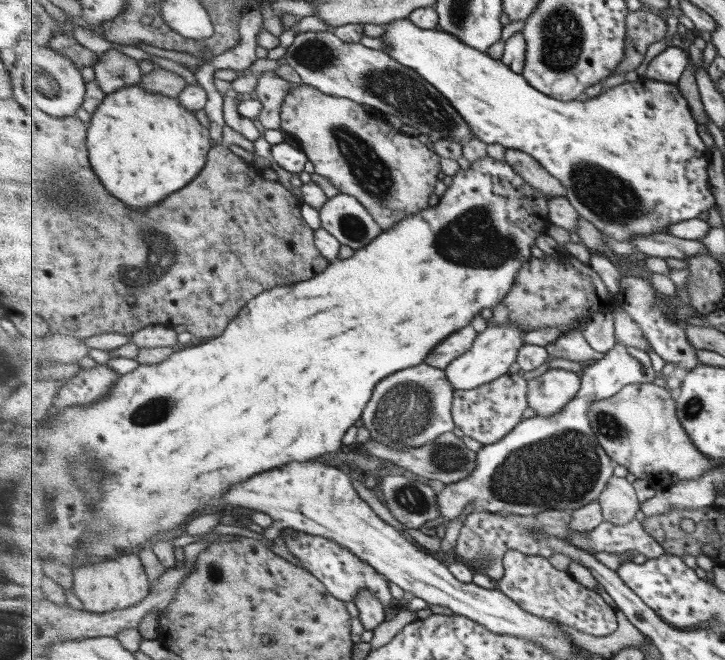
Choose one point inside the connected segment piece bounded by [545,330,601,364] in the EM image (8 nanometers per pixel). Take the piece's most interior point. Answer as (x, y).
(573, 346)

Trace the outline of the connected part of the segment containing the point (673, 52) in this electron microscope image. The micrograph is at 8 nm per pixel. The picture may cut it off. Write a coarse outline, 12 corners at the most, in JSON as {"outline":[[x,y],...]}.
{"outline":[[667,47],[649,61],[644,79],[677,83],[692,61]]}

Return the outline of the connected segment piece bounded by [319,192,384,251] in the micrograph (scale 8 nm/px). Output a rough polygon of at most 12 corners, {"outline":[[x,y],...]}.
{"outline":[[347,193],[331,197],[321,226],[355,251],[384,231]]}

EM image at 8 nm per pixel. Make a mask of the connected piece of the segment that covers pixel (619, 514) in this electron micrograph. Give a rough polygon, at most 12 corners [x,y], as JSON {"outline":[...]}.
{"outline":[[616,475],[598,501],[604,521],[635,520],[641,505],[633,484]]}

